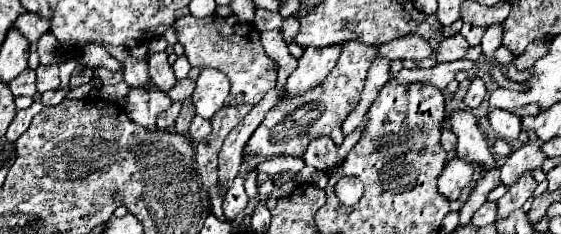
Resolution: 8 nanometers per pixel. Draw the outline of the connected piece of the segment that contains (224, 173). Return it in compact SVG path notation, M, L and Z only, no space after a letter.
M271 89L251 111L249 115L231 131L231 135L225 139L221 151L219 151L219 179L221 179L221 187L229 189L237 171L239 171L239 165L241 165L241 159L243 159L243 147L245 143L249 141L249 137L253 135L253 131L257 129L257 125L263 121L265 113L275 105L277 97L283 95L285 91L277 91L277 89Z

